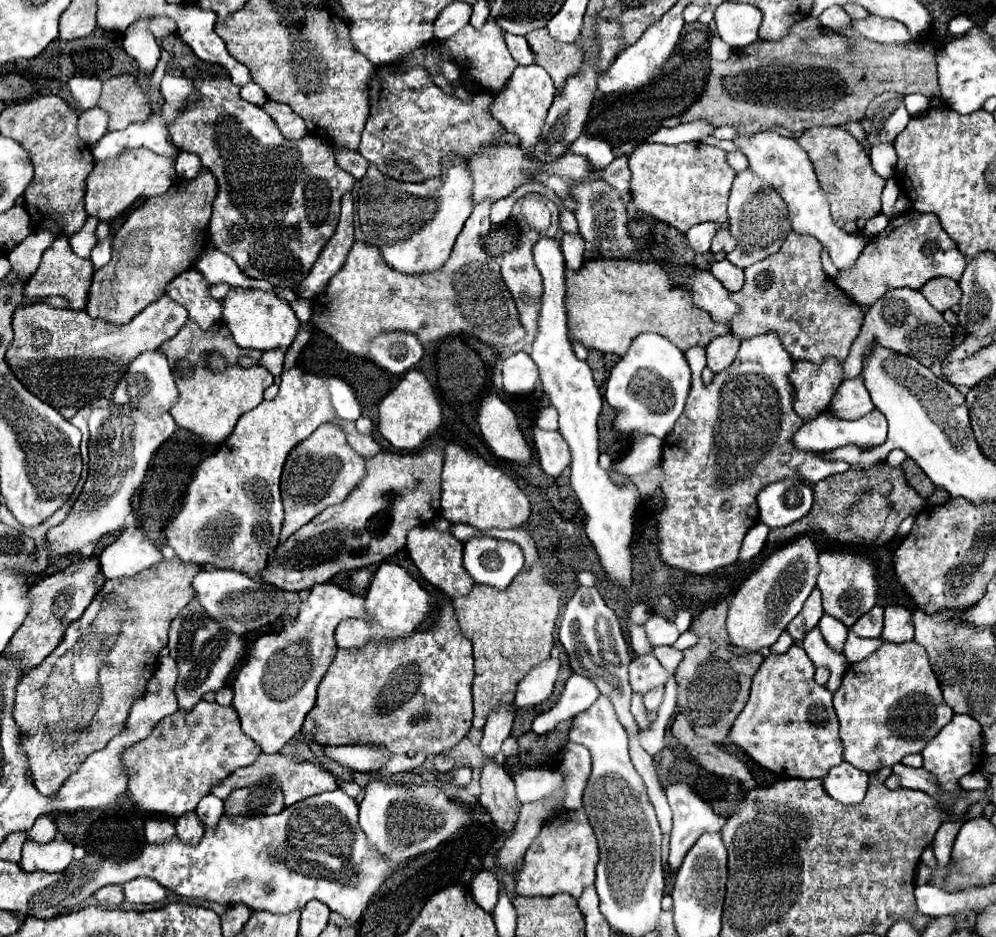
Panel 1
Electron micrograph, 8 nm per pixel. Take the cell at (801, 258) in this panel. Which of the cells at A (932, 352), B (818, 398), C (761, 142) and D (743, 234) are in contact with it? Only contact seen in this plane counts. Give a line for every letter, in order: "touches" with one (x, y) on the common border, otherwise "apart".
A: touches (856, 336)
B: touches (822, 362)
C: touches (809, 234)
D: touches (770, 254)

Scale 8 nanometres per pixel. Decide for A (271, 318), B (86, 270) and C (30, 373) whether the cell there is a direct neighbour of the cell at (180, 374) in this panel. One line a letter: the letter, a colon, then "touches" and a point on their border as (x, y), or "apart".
A: touches (236, 342)
B: apart
C: touches (175, 335)

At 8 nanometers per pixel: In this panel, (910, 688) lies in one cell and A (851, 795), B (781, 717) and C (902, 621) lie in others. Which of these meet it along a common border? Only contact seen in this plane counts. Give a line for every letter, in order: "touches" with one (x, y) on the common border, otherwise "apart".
A: touches (856, 766)
B: touches (838, 726)
C: touches (899, 643)

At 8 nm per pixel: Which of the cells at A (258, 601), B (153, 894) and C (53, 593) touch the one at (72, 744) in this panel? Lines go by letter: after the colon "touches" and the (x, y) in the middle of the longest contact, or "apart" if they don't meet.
A: touches (191, 583)
B: apart
C: touches (63, 635)

